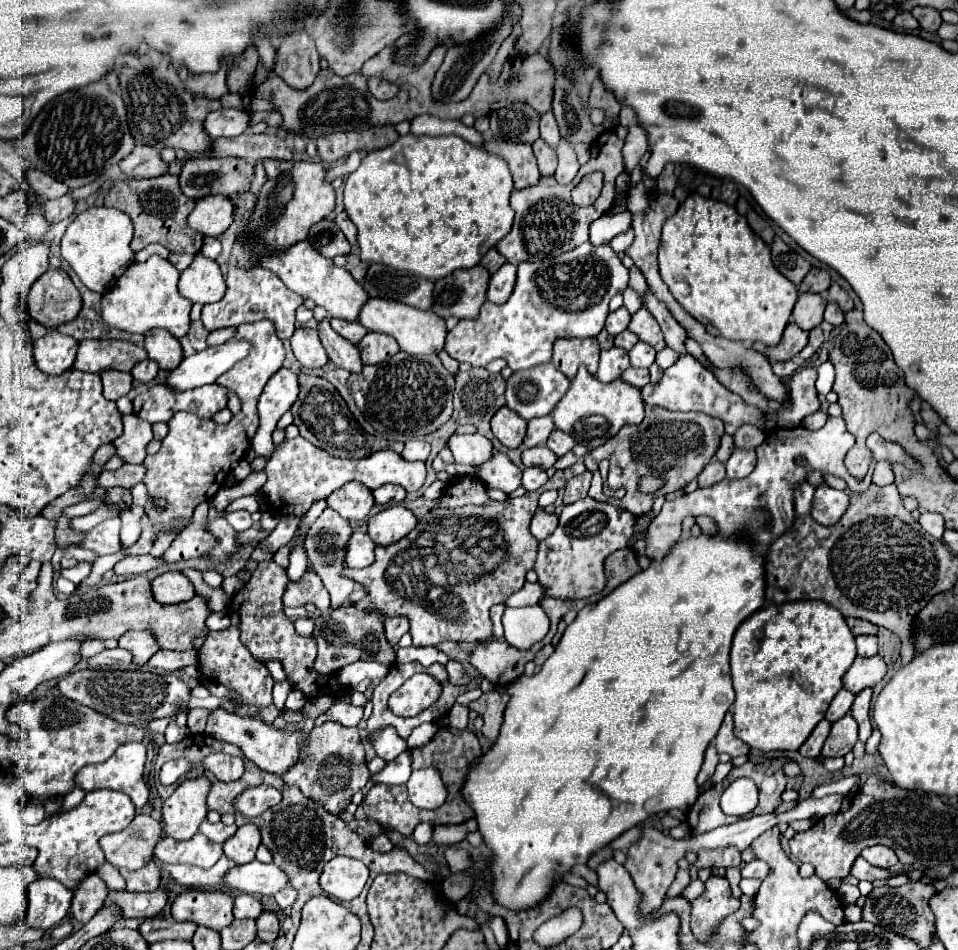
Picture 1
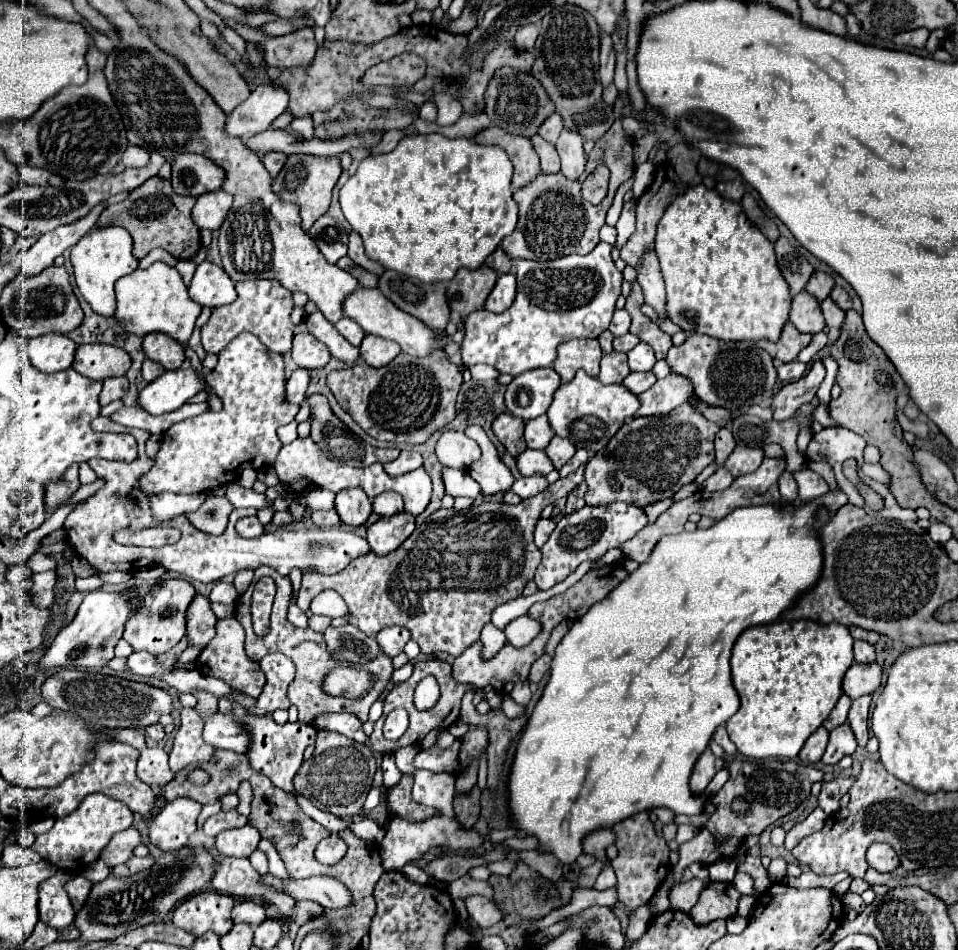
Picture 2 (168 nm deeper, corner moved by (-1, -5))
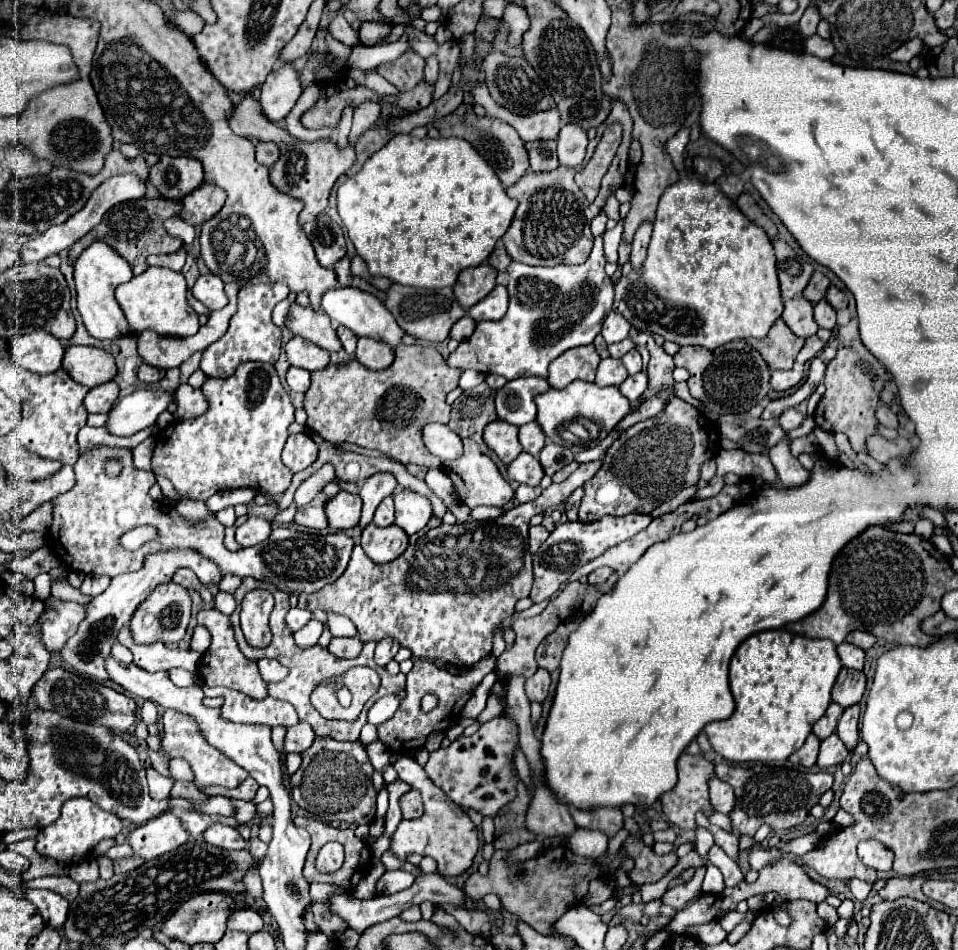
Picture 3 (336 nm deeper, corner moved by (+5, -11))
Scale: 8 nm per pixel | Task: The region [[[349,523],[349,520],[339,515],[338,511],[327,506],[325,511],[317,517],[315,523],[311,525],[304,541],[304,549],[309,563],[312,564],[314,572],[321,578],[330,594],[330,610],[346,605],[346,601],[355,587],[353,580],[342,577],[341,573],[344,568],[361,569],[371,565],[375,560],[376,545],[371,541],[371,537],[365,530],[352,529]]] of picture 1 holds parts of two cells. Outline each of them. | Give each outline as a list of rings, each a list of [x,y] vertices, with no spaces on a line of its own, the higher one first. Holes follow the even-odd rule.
[[[327,506],[325,511],[317,517],[315,523],[311,525],[304,541],[304,549],[309,563],[312,564],[314,572],[321,578],[330,594],[330,610],[346,605],[346,601],[355,587],[353,580],[341,575],[344,570],[344,547],[347,546],[347,540],[354,531],[349,523],[349,520],[339,515],[338,511]]]
[[[354,530],[344,547],[344,568],[361,569],[371,565],[375,560],[374,549],[376,545],[365,530]]]

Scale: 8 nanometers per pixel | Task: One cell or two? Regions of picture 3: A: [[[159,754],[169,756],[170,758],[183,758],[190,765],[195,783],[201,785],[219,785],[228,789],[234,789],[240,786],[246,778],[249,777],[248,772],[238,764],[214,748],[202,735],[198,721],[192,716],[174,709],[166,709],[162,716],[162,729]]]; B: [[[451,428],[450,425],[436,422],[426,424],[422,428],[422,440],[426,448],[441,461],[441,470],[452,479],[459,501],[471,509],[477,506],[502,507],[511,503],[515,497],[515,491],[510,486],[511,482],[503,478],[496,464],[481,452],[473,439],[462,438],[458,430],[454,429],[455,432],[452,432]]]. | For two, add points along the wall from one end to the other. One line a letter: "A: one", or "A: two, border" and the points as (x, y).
A: one
B: two, border (462, 438), (463, 451), (461, 454), (455, 459), (441, 463)

